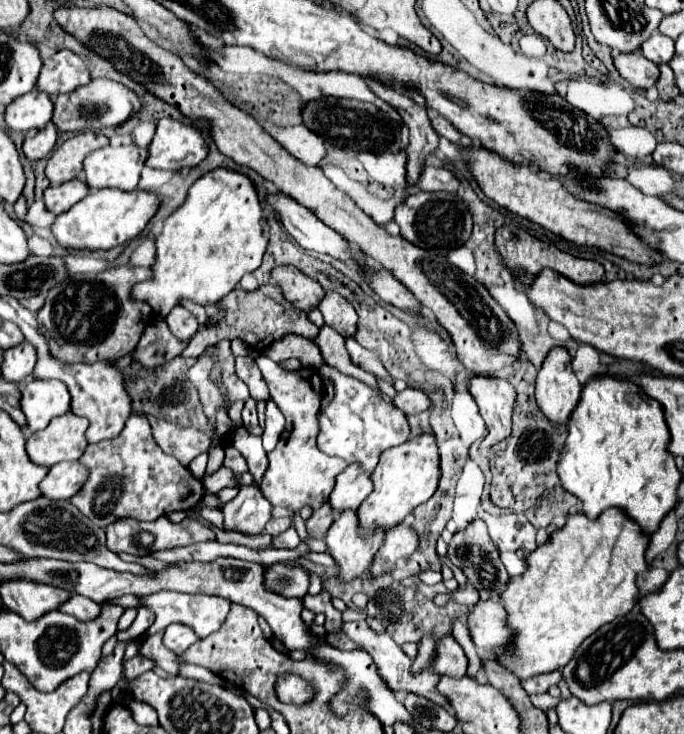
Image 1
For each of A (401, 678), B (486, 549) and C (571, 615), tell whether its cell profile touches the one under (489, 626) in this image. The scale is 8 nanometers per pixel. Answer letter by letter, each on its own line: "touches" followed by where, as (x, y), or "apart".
A: apart
B: touches (488, 598)
C: touches (504, 626)

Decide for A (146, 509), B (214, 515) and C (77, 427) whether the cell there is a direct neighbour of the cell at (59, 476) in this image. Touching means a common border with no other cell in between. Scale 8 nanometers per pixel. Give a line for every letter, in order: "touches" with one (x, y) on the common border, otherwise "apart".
A: touches (84, 478)
B: apart
C: touches (62, 461)

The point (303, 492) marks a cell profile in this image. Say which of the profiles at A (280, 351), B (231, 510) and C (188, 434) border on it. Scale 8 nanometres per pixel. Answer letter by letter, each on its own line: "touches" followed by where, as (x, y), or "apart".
A: touches (270, 358)
B: touches (266, 496)
C: apart

